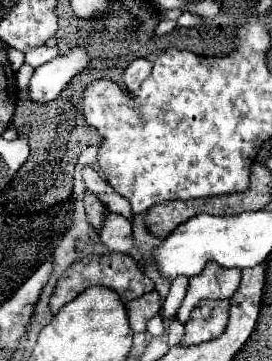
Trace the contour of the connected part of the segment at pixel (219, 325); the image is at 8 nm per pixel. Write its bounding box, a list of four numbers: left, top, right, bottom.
[181,299,231,345]

